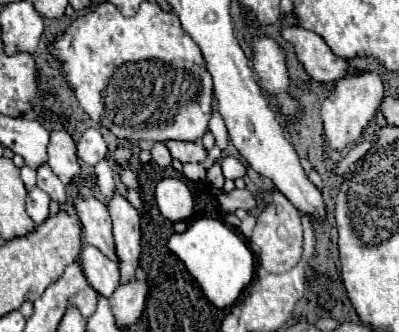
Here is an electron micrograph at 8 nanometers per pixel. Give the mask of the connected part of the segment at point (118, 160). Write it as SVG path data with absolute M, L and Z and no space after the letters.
M119 146L119 148L113 152L113 162L115 162L117 166L127 166L129 160L131 160L131 156L133 156L133 150L131 150L129 146Z

